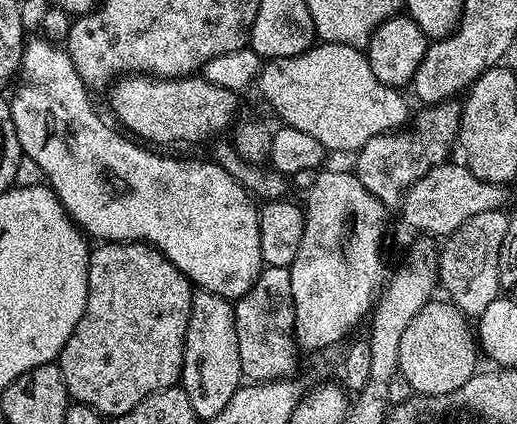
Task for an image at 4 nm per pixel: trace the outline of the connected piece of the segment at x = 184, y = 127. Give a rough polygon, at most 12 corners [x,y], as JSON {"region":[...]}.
{"region":[[128,75],[111,109],[155,147],[207,141],[240,100],[201,75]]}

